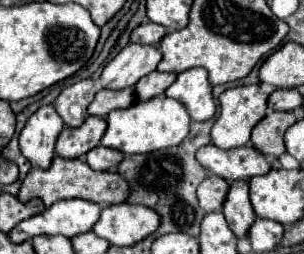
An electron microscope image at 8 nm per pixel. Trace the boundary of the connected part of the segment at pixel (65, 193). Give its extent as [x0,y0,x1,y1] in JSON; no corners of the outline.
[19,157,129,207]

